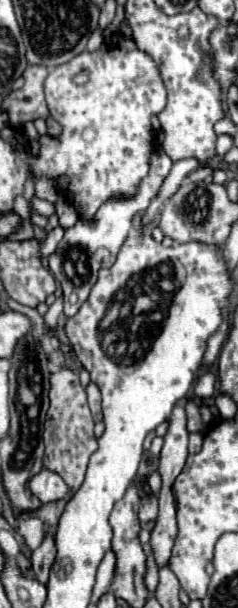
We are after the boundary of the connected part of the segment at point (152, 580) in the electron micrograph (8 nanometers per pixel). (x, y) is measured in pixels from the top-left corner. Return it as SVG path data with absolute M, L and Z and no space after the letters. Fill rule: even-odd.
M148 552L148 572L146 572L146 586L150 592L156 590L158 586L158 568L154 564L154 558L152 558L152 552Z

